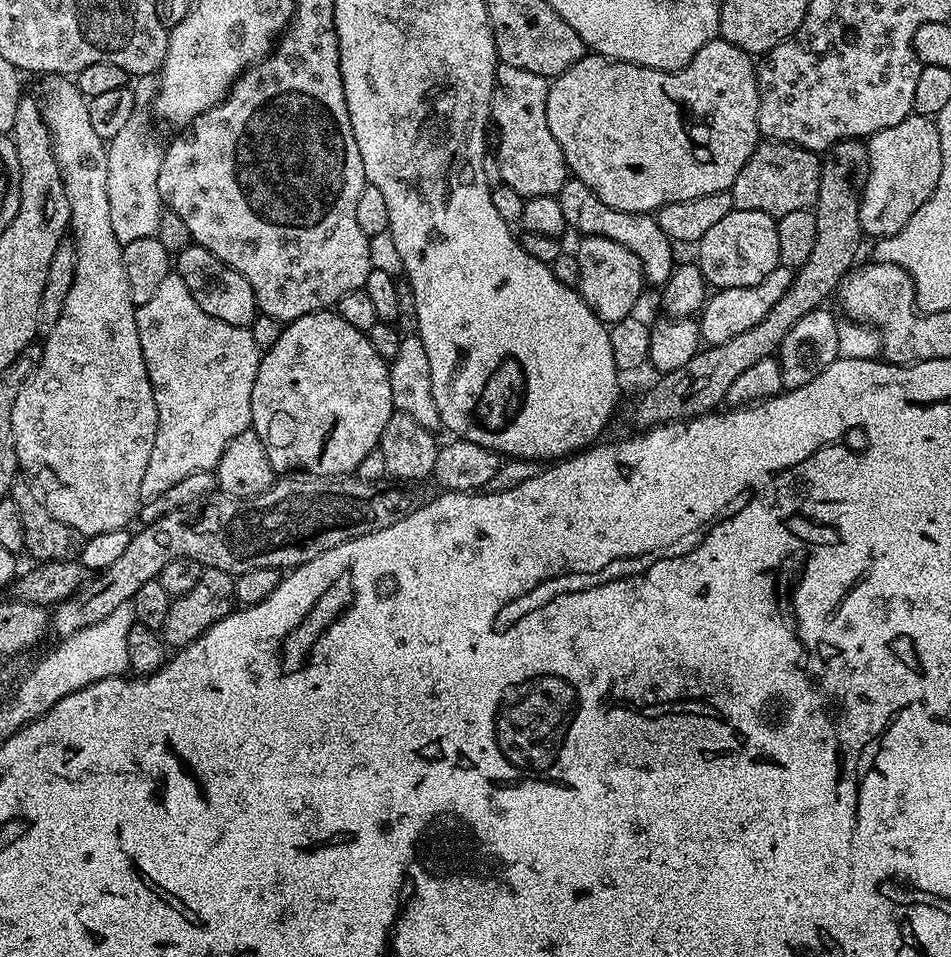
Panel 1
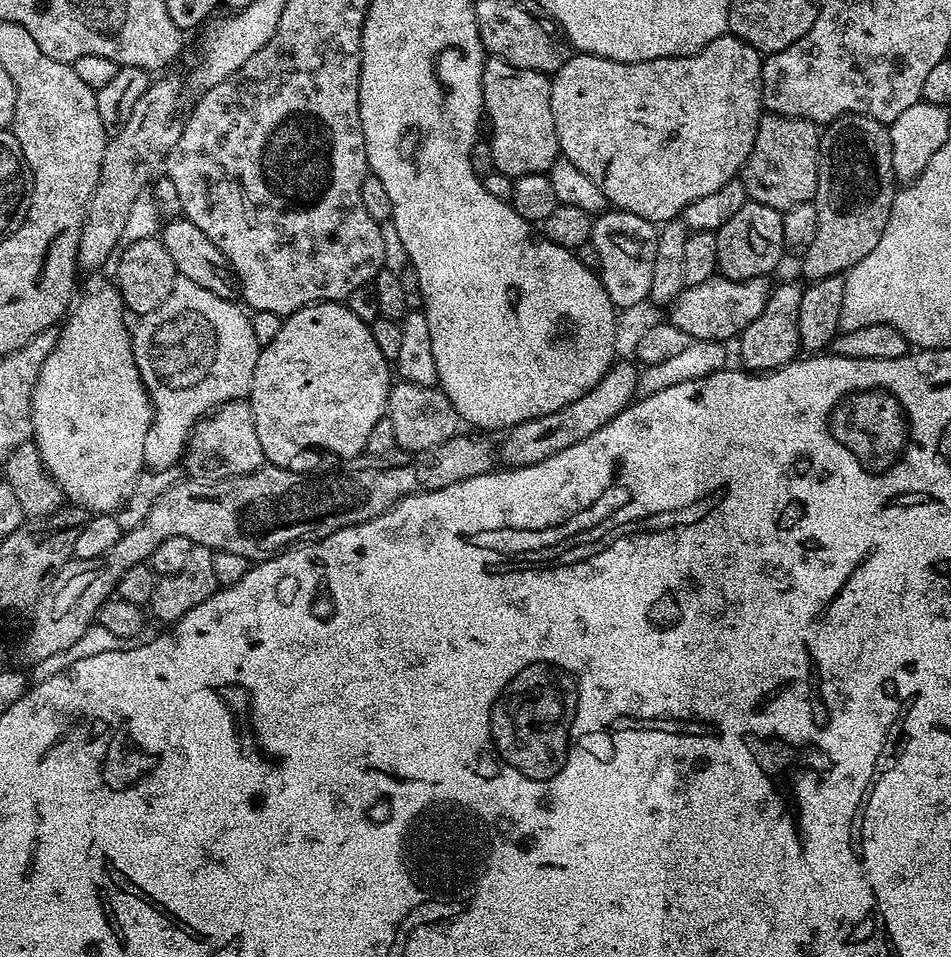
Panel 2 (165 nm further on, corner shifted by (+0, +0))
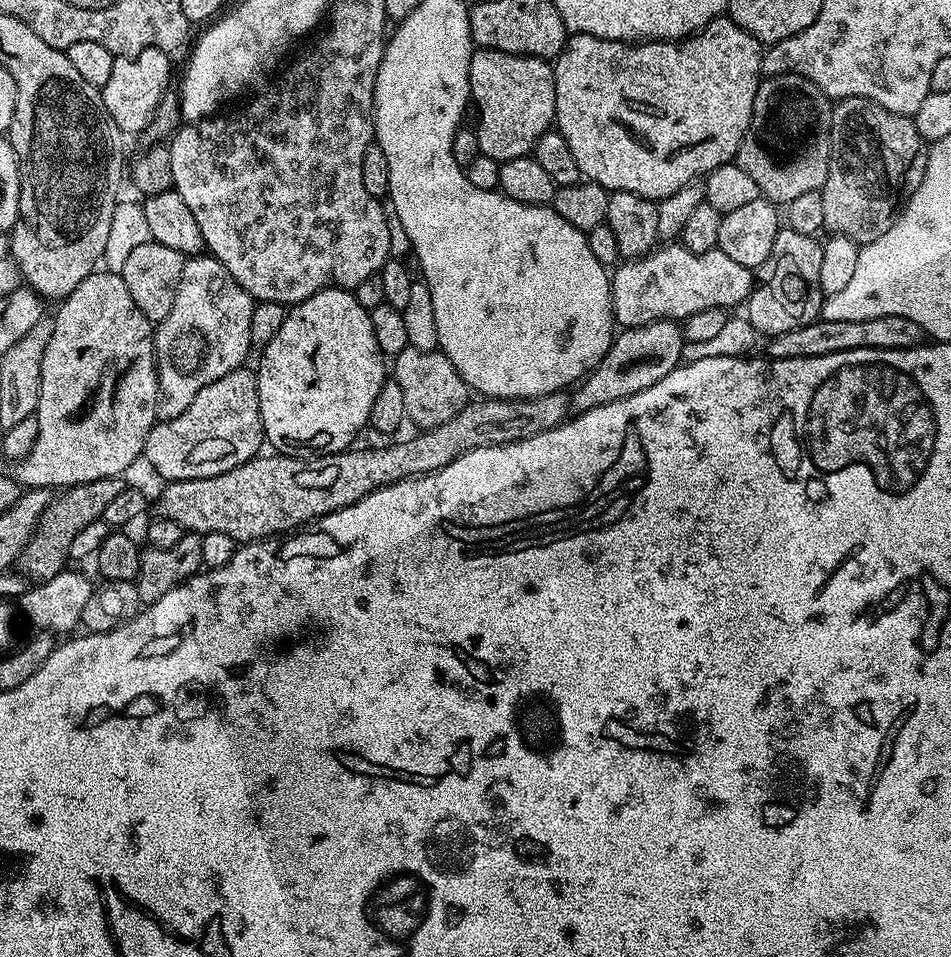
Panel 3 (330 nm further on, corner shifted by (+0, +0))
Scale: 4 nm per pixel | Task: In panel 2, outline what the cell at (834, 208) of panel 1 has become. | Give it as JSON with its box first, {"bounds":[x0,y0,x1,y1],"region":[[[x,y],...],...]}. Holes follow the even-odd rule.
{"bounds":[800,112,898,281],"region":[[[853,112],[831,120],[820,137],[818,186],[814,201],[818,214],[818,234],[814,234],[814,242],[810,242],[810,246],[802,253],[801,260],[804,261],[800,264],[800,272],[805,276],[805,281],[841,275],[862,262],[862,258],[866,258],[866,254],[878,246],[878,238],[882,238],[882,230],[886,230],[897,191],[898,181],[894,174],[888,128],[874,118]]]}

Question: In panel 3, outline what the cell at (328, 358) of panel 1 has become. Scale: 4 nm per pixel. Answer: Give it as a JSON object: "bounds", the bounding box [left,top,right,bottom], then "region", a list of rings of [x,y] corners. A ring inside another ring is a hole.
{"bounds":[256,288,386,458],"region":[[[324,288],[285,311],[278,334],[274,334],[270,346],[262,349],[264,357],[256,372],[264,439],[270,448],[272,444],[273,453],[301,458],[331,457],[351,449],[352,439],[369,427],[374,398],[378,398],[378,390],[382,390],[386,379],[386,357],[374,339],[368,314],[369,309],[358,306],[355,291],[347,288]]]}

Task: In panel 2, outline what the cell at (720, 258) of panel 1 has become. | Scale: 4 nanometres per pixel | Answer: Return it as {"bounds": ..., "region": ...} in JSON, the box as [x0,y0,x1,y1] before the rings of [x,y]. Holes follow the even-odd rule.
{"bounds":[716,203,786,280],"region":[[[746,203],[730,222],[726,222],[716,233],[716,266],[719,275],[731,280],[749,280],[759,276],[768,276],[786,256],[782,238],[781,209],[765,204]]]}

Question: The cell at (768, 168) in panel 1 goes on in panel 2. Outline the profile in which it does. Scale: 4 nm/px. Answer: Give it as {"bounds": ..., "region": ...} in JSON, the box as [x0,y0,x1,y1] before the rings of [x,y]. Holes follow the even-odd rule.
{"bounds":[742,114,821,210],"region":[[[775,114],[761,115],[754,150],[750,150],[750,158],[746,158],[742,169],[749,201],[781,210],[815,201],[821,135],[821,129],[810,120]]]}

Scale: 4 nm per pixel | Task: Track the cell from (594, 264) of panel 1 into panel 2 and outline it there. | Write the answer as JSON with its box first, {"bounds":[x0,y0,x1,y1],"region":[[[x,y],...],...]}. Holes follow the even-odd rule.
{"bounds":[590,210,658,309],"region":[[[605,210],[592,221],[590,243],[598,250],[598,275],[610,302],[617,309],[636,308],[645,303],[650,294],[650,278],[654,278],[654,250],[658,242],[658,228],[638,214]]]}

